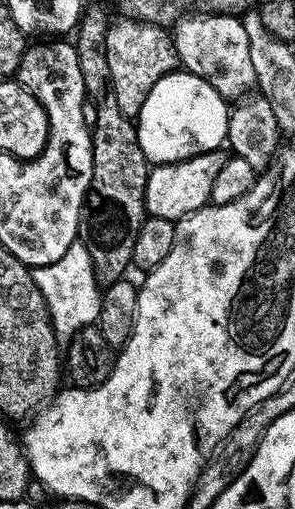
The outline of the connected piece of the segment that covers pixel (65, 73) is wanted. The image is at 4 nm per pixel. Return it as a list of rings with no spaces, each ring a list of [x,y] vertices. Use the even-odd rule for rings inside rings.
[[[38,40],[35,42],[38,42],[35,46],[34,43],[27,45],[24,56],[18,65],[16,78],[25,90],[30,90],[32,96],[36,96],[36,100],[44,107],[48,116],[50,135],[38,158],[42,162],[92,162],[94,139],[92,137],[92,126],[88,121],[88,95],[84,76],[80,72],[78,47],[71,43],[69,46],[66,40]]]

